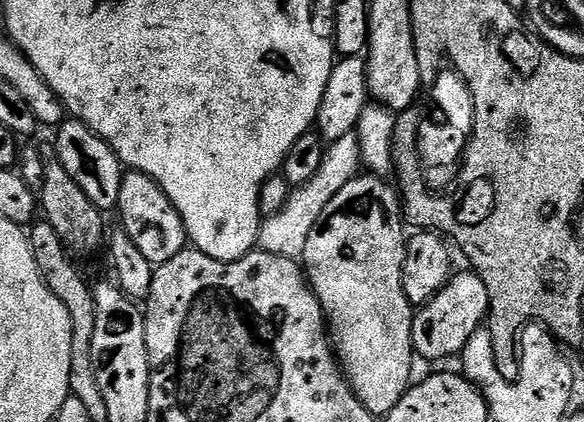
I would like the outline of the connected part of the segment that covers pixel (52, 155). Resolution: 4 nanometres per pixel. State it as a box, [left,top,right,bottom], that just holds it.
[38,141,105,255]

